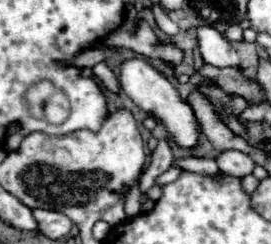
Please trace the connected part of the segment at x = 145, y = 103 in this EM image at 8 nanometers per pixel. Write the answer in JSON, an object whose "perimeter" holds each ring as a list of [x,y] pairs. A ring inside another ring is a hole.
{"perimeter":[[[143,57],[125,59],[121,63],[119,83],[121,83],[123,91],[133,99],[135,105],[139,105],[147,113],[153,113],[167,127],[169,139],[173,139],[181,147],[197,145],[197,119],[195,119],[191,107],[179,99],[179,93],[175,91],[175,87],[161,73],[157,73]]]}

